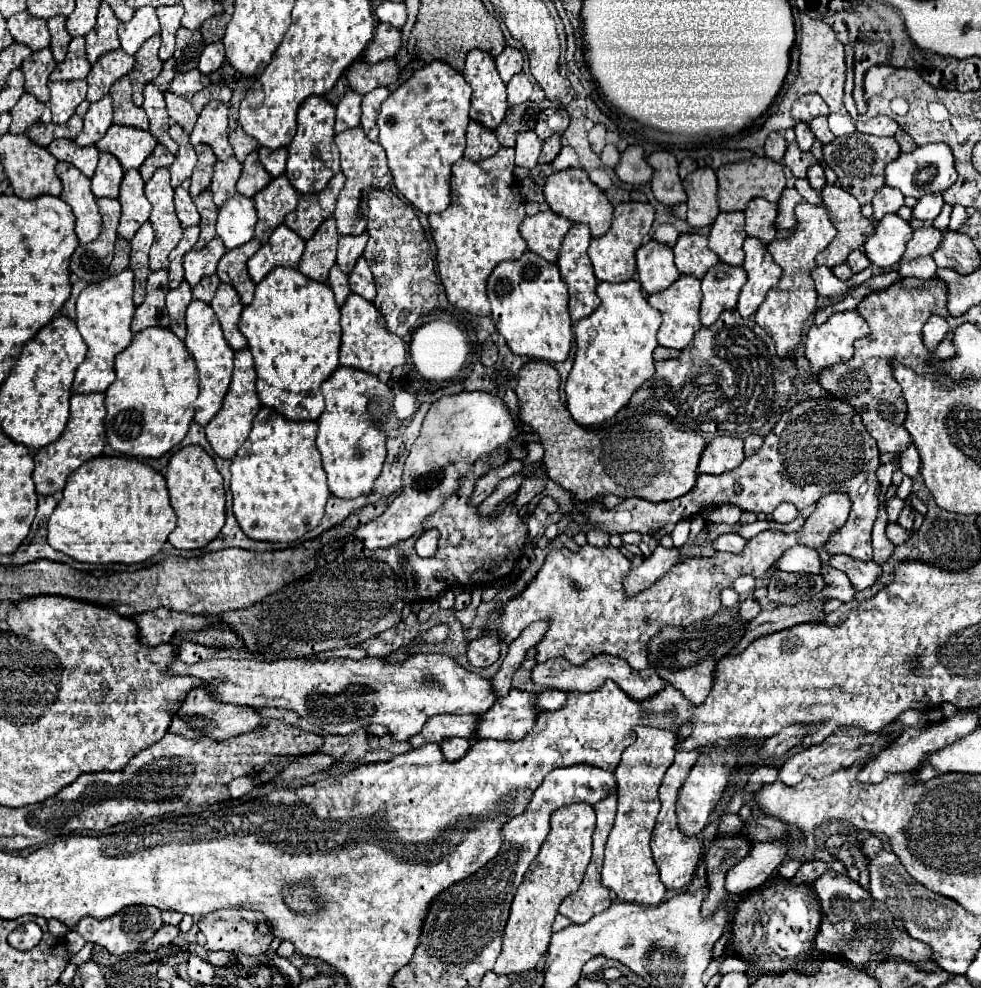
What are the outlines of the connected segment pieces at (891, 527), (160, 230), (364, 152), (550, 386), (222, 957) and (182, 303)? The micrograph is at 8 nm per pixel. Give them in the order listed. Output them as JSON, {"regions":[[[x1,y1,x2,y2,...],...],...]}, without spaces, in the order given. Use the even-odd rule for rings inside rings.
{"regions":[[[887,524,887,538,897,546,901,542,905,542,905,538,909,538,911,532,903,530,899,524]],[[159,168,149,182,145,182,145,196,151,202,151,226,155,230,155,242,149,252,151,270,169,268,169,252,181,240,183,228,173,208,173,186,167,168]],[[357,126,345,132,339,132,335,136,335,144,341,152,341,172,345,174,345,186,337,198,337,206,335,206,335,214,333,218,337,220,337,230,339,234,363,234,367,230,367,206,365,206,365,198,373,188,389,188,391,186,391,172,387,166,387,158,385,158,385,150,377,144,371,142,365,132]],[[527,362,519,372,515,394,521,406,521,414,519,414,521,420,525,420,541,436,541,442,545,446,543,464,547,468,547,474,561,488,575,494,575,498,579,498,581,502,589,502,597,496,607,496,607,494,615,494,619,498,643,498,649,502,667,502,687,494,695,486,697,466,707,446,701,434,695,434,691,430,679,430,673,424,667,424,671,422,669,418,659,414,657,416,639,414,605,430,583,428,571,418,567,406,561,402,559,384,561,384,559,372,551,364]],[[208,951,206,960,214,966,228,966,234,965,238,958,233,952,228,951]],[[183,280,179,288,167,292,167,312,171,318,169,328,175,332,177,338,185,340,185,308,193,300,191,296,191,286]]]}

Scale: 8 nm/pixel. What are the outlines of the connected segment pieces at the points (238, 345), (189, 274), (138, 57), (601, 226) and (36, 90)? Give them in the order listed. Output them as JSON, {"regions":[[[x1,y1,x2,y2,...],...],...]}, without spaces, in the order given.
{"regions":[[[221,284,215,292,215,298,211,300,211,306,221,322,221,330,225,334,225,340,233,350,241,350,247,346,247,338,239,330,239,316,243,310,243,304,239,300,239,294,233,286]],[[213,238,203,250,191,250,185,254,185,280,195,286,201,278,213,276,217,272,217,264,225,254,225,246,221,238]],[[151,36,135,54,135,66,133,66,131,74,129,74,131,86,133,86,133,102,135,102,135,106,143,104,143,88,145,88,145,84,149,84,161,72,163,62,157,58,159,46,161,46,161,38]],[[569,168,565,172,553,172,543,188,545,200,549,204,549,208,571,220,571,222,583,222,587,226,591,226,591,234,593,238,599,238,603,234,607,234,607,230,611,228,611,218,613,218,613,206,607,200,607,196,603,194,603,190,599,190,587,176,585,170,581,168]],[[49,48,33,52,21,66,21,70,25,74,25,90,29,94,33,94,39,102,49,100,47,82,49,82,53,68,55,68,55,60,53,60]]]}

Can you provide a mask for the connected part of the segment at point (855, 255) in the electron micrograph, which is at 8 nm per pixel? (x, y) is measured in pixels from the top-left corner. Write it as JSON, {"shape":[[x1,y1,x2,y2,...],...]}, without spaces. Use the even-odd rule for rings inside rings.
{"shape":[[853,250,853,252,849,254,849,258,847,258,847,264,851,266,853,272,861,272,861,270,865,270,865,268,871,266,869,258,867,258,861,250]]}

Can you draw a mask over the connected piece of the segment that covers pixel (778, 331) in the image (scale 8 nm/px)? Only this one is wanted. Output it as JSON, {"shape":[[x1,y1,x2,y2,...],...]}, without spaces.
{"shape":[[809,202,797,204,795,220,797,220,795,230,787,238,773,240,767,246,773,260,783,268,783,276,779,284,773,286,773,290,769,290,763,306,755,314,755,322,775,340,779,358,793,358,795,350,801,346,803,326,817,308,817,292,815,292,813,278,811,278,813,268,817,266,815,256,817,252,825,250,837,234,833,220,829,216,829,210,823,202,821,204,809,204]]}

